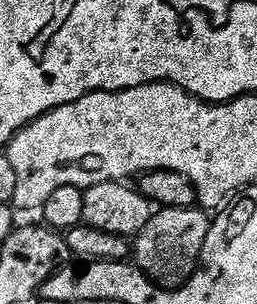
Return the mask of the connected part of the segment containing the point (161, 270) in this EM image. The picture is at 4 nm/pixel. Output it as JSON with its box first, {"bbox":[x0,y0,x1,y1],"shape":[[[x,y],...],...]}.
{"bbox":[134,207,210,286],"shape":[[[186,207],[182,211],[169,211],[163,214],[157,210],[152,219],[134,239],[135,266],[143,271],[152,283],[165,283],[168,286],[176,286],[183,282],[195,263],[196,255],[200,254],[202,243],[206,238],[210,224],[205,223],[209,214],[202,209],[192,214],[192,207]]]}

